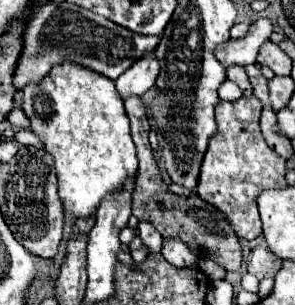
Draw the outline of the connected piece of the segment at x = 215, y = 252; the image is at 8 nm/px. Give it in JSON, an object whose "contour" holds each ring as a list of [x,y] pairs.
{"contour":[[[128,98],[124,102],[124,108],[126,108],[126,114],[130,118],[132,140],[136,144],[138,160],[140,160],[140,168],[138,168],[136,184],[134,184],[134,194],[132,194],[132,214],[142,222],[150,222],[162,234],[164,240],[172,240],[172,238],[182,240],[186,246],[190,246],[190,250],[196,256],[212,258],[214,262],[218,262],[226,270],[240,270],[242,246],[240,246],[240,238],[236,236],[226,214],[216,210],[212,204],[204,202],[198,194],[176,196],[176,194],[168,192],[166,184],[162,182],[158,164],[154,160],[152,148],[148,142],[150,122],[148,122],[148,112],[146,112],[144,102],[140,98]]]}

